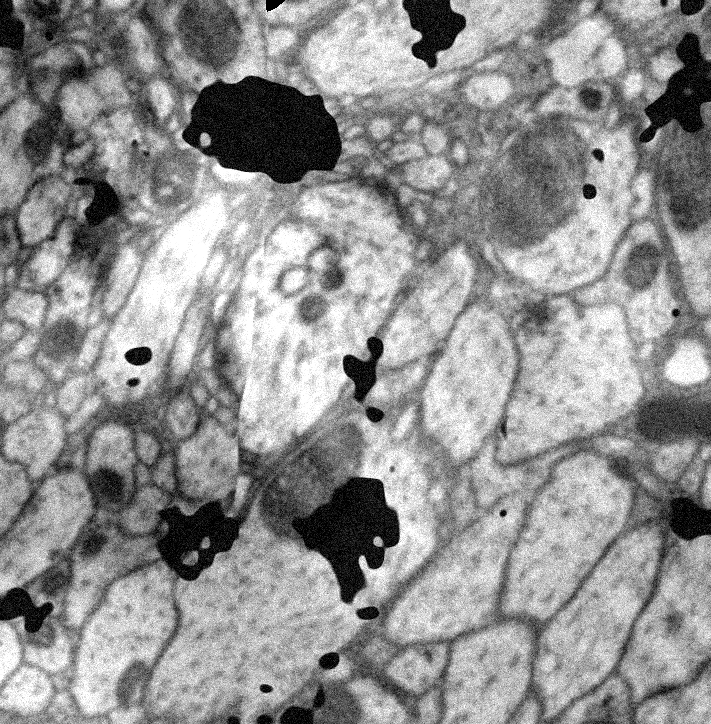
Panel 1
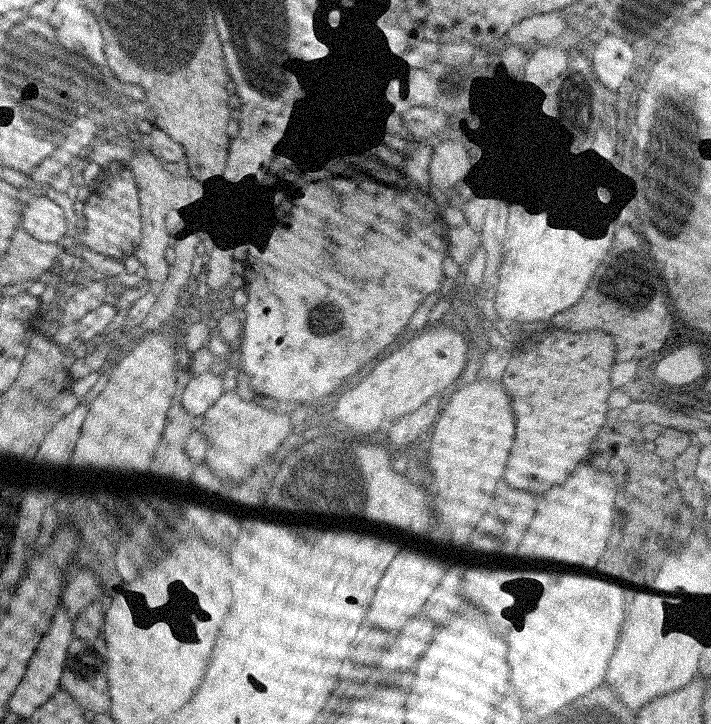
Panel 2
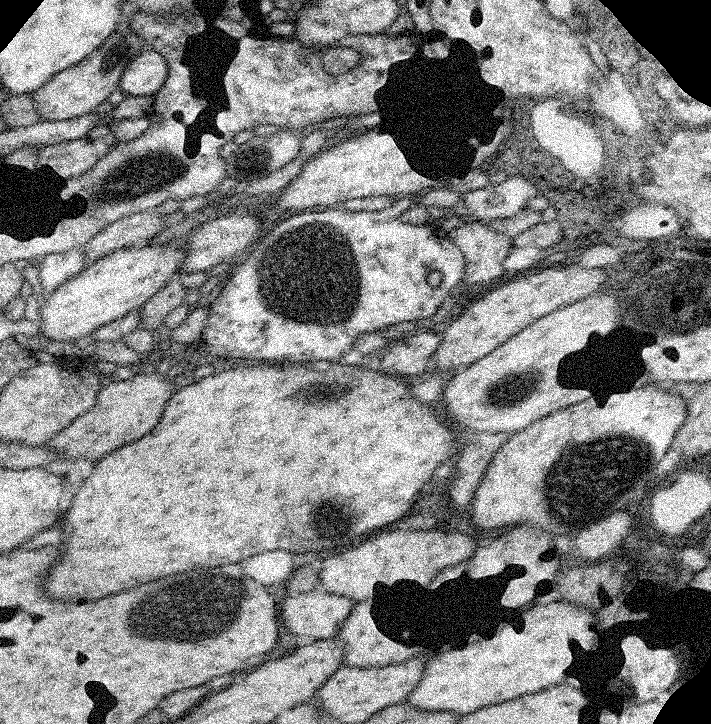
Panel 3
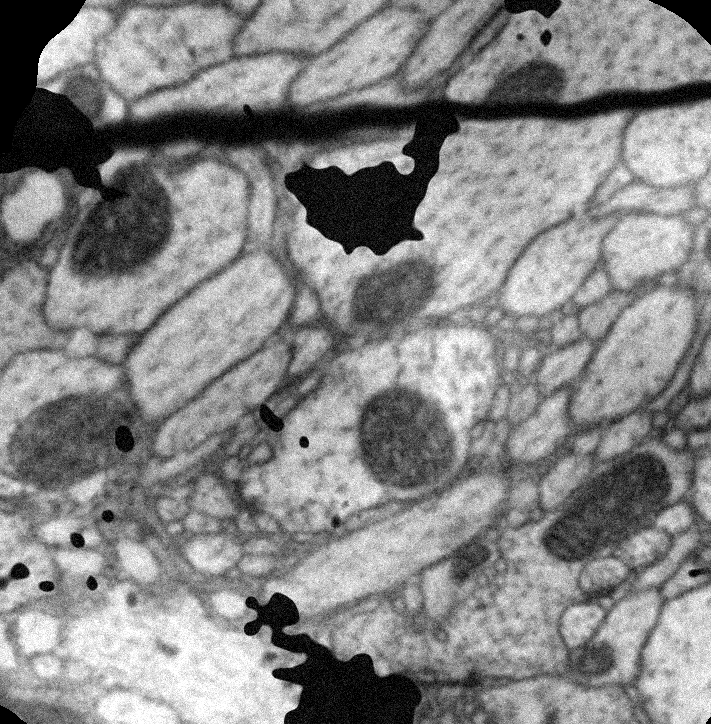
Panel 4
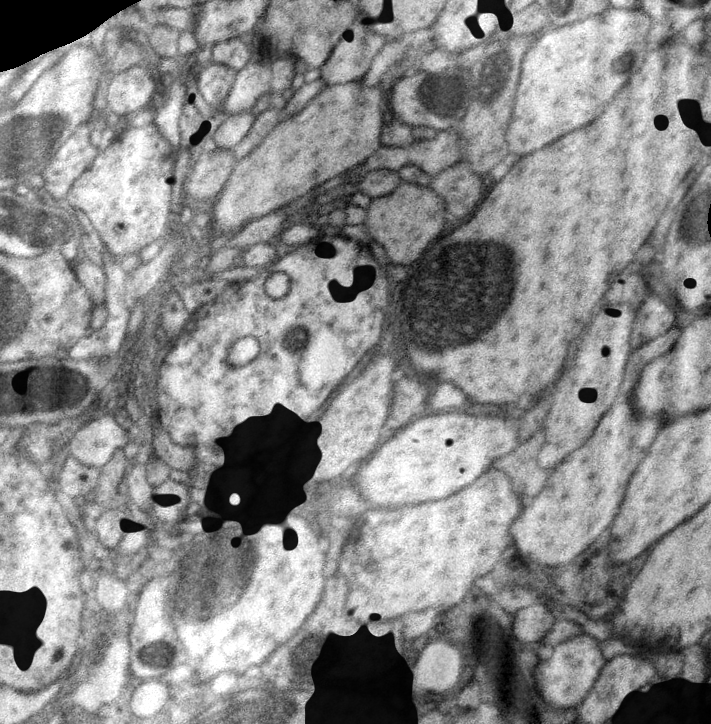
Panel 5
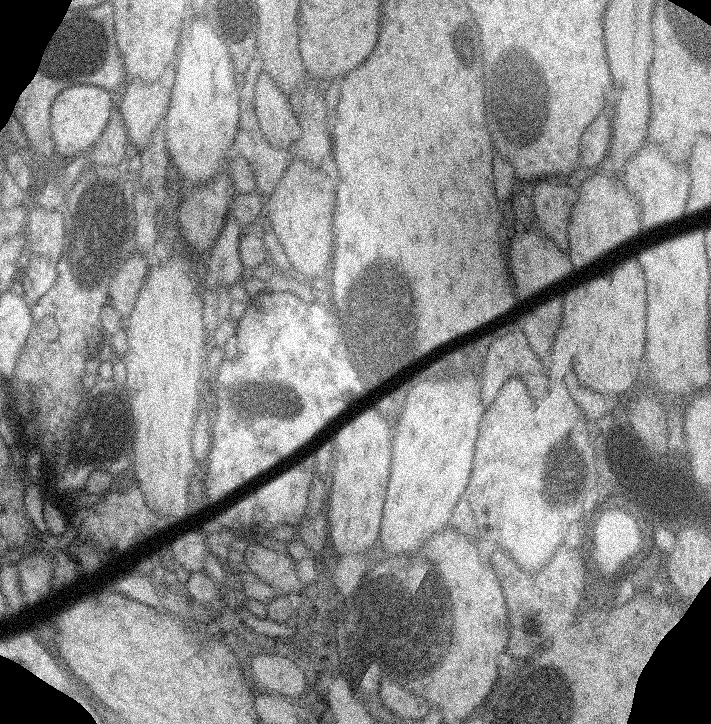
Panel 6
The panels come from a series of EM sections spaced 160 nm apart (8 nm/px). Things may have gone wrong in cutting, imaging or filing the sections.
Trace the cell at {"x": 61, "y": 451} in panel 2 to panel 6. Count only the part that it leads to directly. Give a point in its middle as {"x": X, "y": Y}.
{"x": 143, "y": 107}

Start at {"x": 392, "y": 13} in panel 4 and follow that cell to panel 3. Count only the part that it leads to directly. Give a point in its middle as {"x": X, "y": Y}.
{"x": 347, "y": 695}

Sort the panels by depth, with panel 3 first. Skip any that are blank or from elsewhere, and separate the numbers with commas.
3, 4, 6, 1, 5, 2

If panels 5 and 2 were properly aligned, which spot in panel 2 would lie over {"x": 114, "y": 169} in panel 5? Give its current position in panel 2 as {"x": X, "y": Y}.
{"x": 104, "y": 193}

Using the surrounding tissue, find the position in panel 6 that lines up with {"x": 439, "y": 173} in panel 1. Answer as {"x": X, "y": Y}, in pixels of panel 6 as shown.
{"x": 297, "y": 591}

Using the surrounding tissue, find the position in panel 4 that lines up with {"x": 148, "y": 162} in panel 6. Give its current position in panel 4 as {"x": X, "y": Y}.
{"x": 641, "y": 424}

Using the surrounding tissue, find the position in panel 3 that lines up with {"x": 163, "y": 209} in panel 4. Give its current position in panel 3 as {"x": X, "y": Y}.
{"x": 543, "y": 498}

